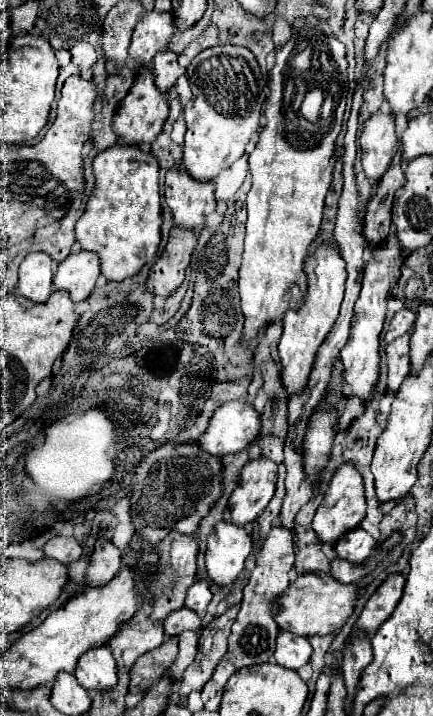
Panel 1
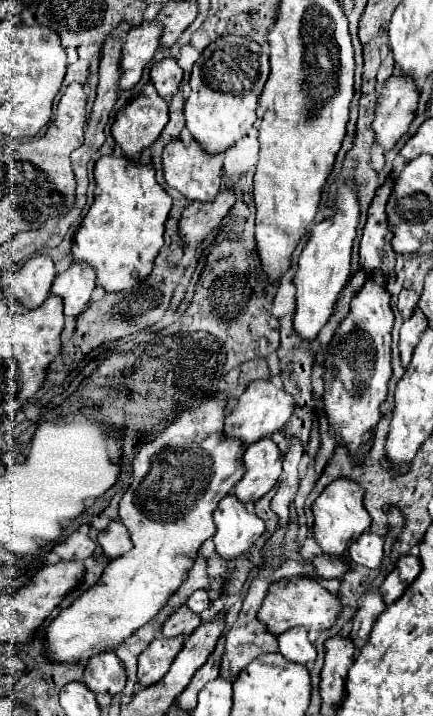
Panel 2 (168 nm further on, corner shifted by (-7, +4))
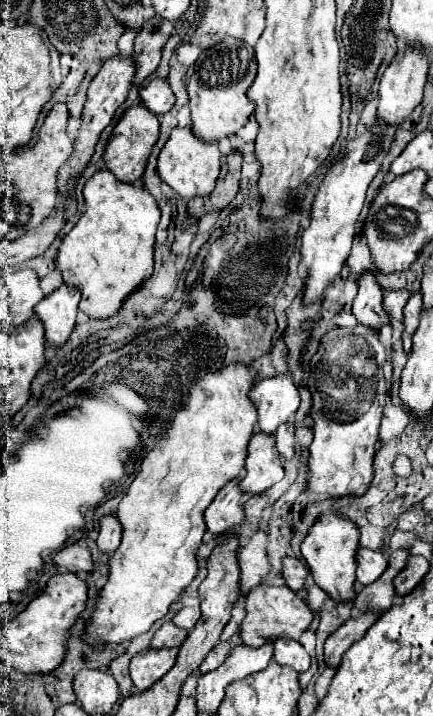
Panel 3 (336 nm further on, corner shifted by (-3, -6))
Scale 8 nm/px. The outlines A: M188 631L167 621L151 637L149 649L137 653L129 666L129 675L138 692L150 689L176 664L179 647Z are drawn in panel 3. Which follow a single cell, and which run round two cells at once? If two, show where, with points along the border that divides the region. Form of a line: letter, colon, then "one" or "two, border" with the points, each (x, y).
A: two, border (178, 648), (172, 646), (149, 649)

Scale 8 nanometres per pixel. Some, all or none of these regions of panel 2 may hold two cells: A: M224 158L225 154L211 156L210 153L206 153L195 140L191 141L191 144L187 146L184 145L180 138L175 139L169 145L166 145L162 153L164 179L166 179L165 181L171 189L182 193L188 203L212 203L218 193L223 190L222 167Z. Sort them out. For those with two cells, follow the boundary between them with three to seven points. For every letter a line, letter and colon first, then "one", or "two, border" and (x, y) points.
A: one

